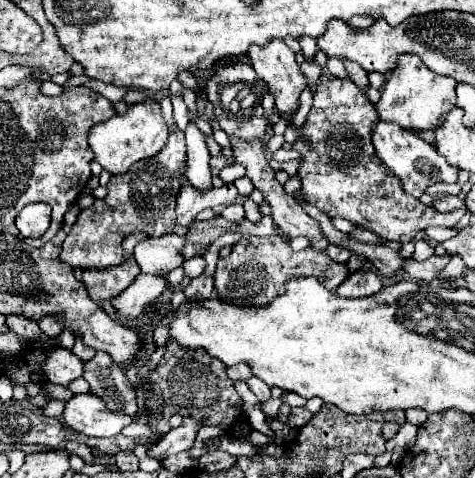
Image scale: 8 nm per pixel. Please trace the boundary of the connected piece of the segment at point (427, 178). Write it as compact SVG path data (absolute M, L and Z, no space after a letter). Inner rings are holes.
M378 122L372 132L372 142L376 148L376 156L392 170L392 174L402 182L402 188L408 196L420 198L428 186L436 182L452 184L458 180L458 168L452 168L426 140L420 140L414 132L404 132L404 128L396 128L396 124Z

